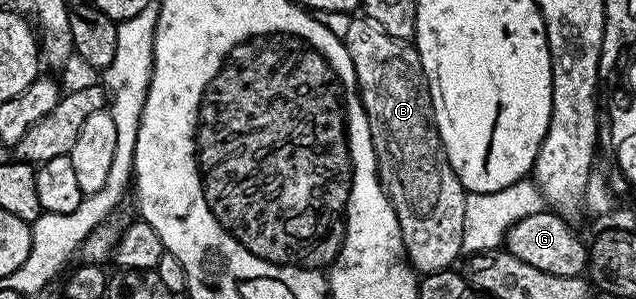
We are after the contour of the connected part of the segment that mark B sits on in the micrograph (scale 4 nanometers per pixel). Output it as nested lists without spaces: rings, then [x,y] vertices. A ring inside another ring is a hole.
[[[359,18],[349,21],[342,38],[354,61],[356,90],[370,121],[380,184],[398,217],[412,268],[421,276],[447,271],[462,255],[466,192],[444,152],[420,54],[409,40],[390,37],[378,21]]]

